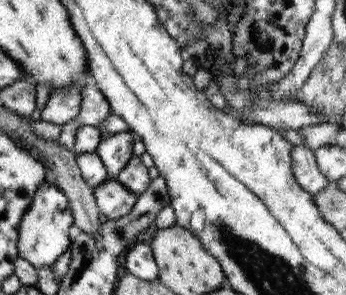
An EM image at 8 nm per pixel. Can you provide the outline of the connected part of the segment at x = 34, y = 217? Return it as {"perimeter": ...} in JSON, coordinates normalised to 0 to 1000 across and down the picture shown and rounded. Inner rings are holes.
{"perimeter":[[[153,610],[113,627],[98,675],[66,729],[52,786],[52,868],[87,888],[101,908],[150,902],[176,861],[202,841],[199,773],[214,759],[197,671],[171,644]]]}

